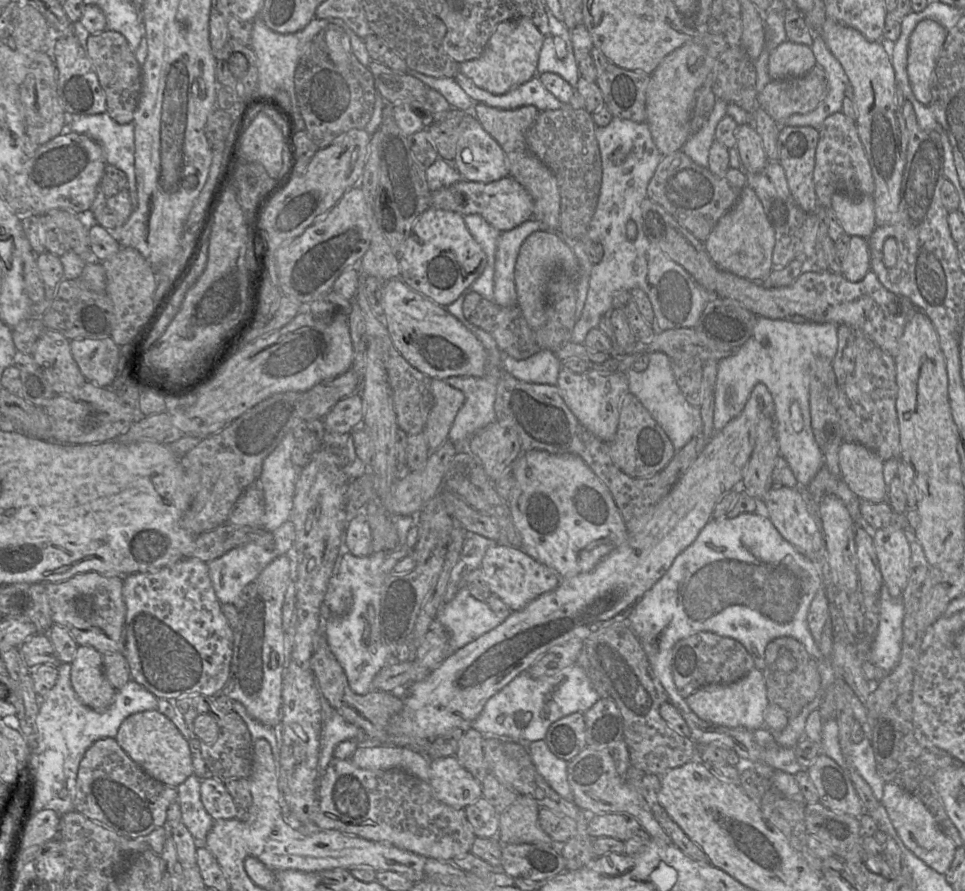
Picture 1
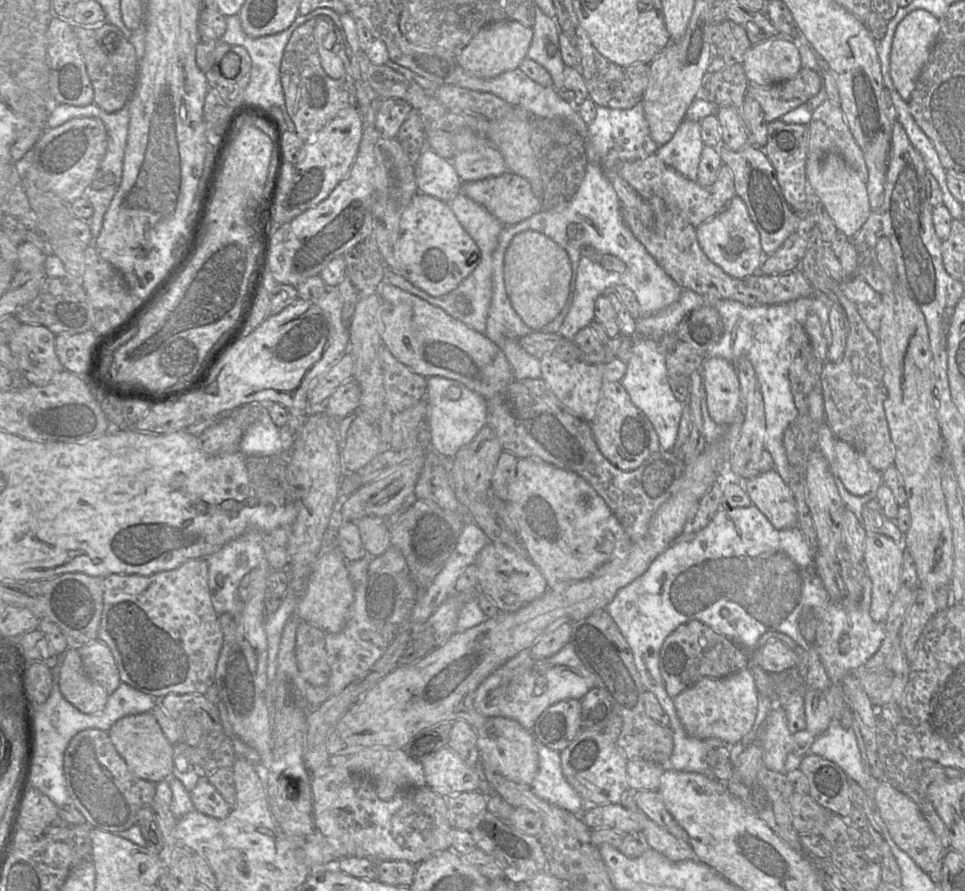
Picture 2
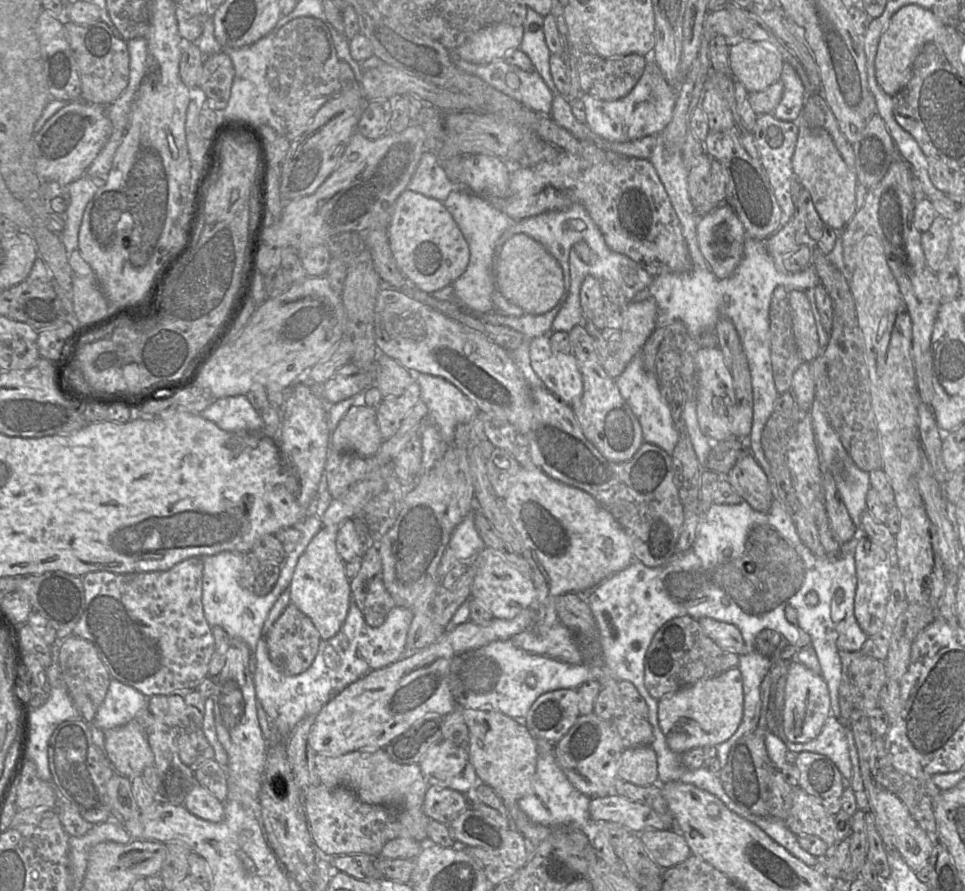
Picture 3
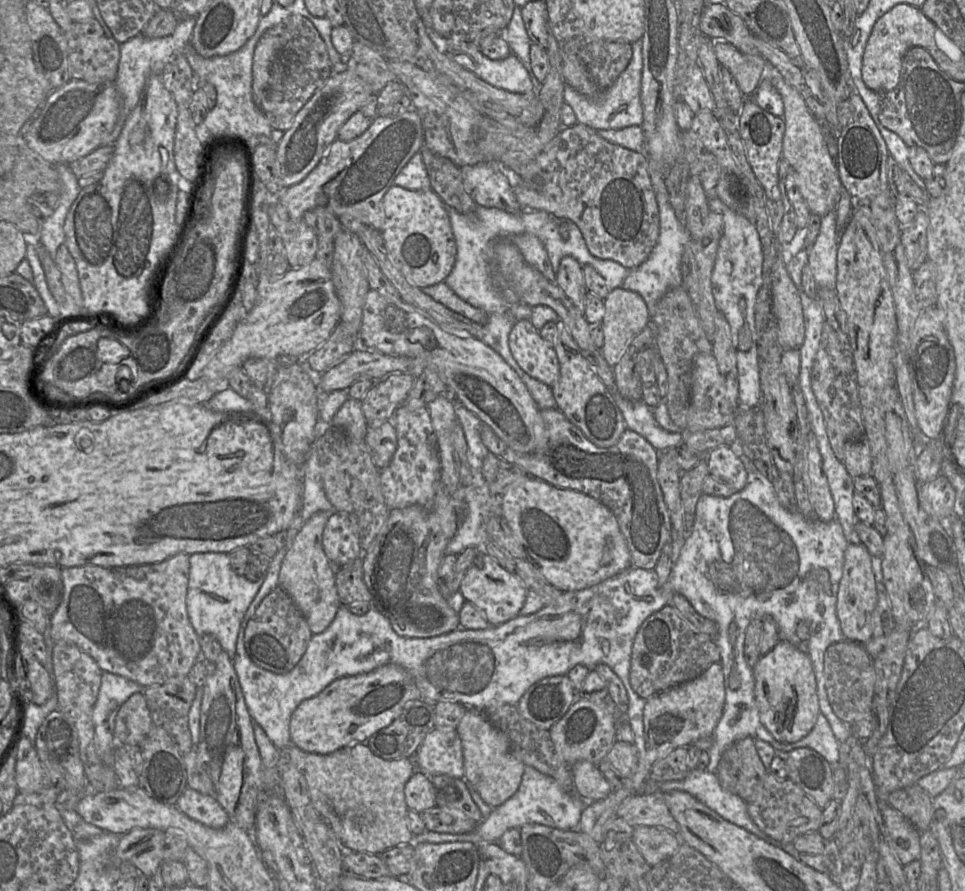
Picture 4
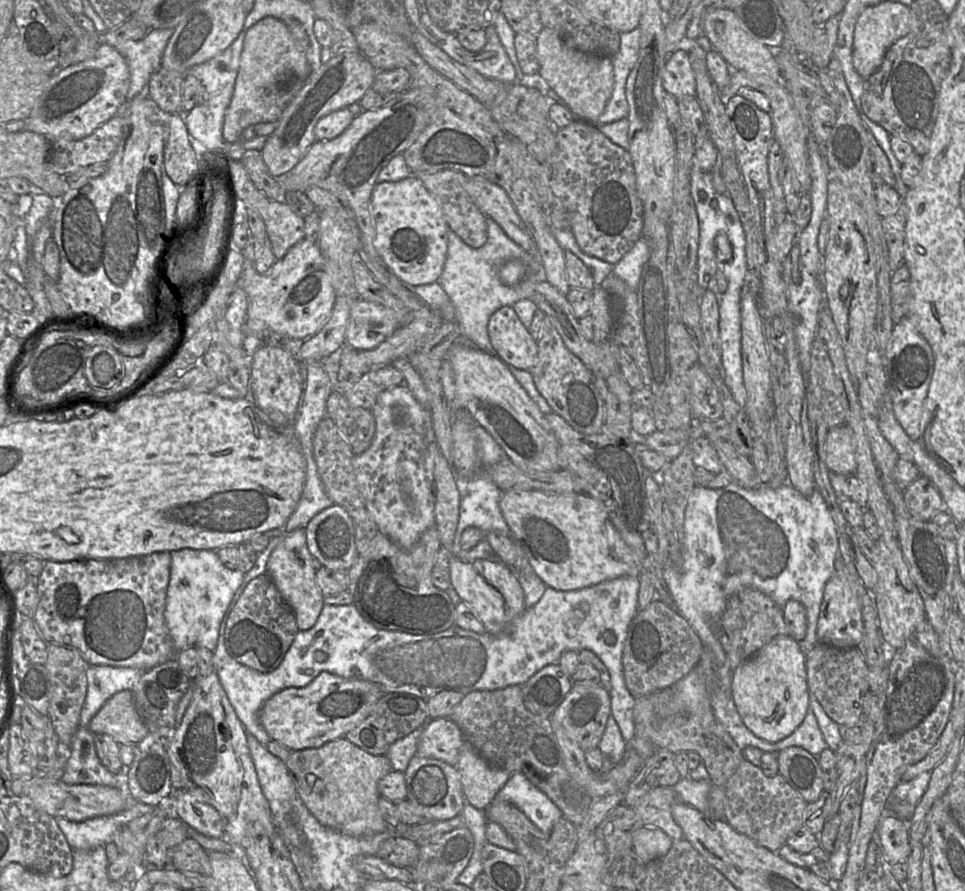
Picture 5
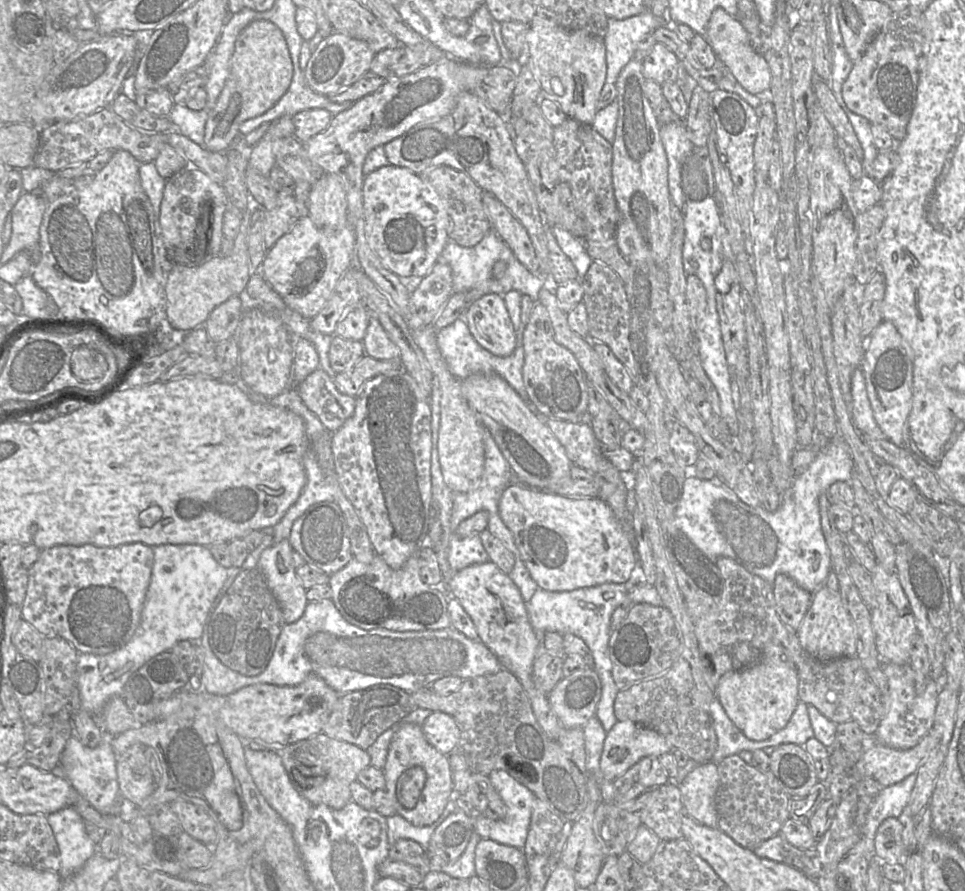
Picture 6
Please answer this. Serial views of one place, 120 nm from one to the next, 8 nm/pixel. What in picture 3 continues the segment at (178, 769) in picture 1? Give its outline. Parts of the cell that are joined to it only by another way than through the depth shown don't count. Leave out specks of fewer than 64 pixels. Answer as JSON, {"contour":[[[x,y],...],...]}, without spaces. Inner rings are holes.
{"contour":[[[136,719],[104,732],[104,752],[116,772],[132,779],[153,765],[146,731]]]}

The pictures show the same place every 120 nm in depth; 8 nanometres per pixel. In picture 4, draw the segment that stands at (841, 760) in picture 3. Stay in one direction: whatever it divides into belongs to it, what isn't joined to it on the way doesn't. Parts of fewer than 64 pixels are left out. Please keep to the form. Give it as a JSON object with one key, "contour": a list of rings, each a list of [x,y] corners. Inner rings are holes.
{"contour":[[[821,713],[807,736],[794,743],[786,743],[786,746],[810,748],[822,755],[831,766],[841,765],[840,742],[836,739],[828,720]]]}

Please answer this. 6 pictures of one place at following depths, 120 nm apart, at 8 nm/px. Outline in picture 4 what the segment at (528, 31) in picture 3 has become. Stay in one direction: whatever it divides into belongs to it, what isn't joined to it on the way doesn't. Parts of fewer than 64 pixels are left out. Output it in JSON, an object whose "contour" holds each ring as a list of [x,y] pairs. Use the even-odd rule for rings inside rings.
{"contour":[[[515,5],[513,16],[508,25],[500,31],[500,36],[508,43],[512,54],[523,63],[532,80],[534,93],[539,95],[541,82],[534,77],[531,70],[530,47],[532,42],[527,34],[520,7]]]}

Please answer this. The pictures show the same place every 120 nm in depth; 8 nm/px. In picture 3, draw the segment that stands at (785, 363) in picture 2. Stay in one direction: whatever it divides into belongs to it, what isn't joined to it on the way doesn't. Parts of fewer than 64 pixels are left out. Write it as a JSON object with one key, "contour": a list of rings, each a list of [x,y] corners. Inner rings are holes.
{"contour":[[[752,237],[746,239],[742,260],[733,274],[726,279],[720,280],[726,297],[732,301],[715,301],[715,307],[717,309],[715,312],[716,317],[711,317],[709,329],[714,329],[719,318],[726,317],[732,322],[740,337],[751,373],[753,391],[753,424],[751,434],[747,438],[747,441],[749,441],[753,455],[763,468],[770,482],[771,474],[769,464],[761,446],[761,433],[780,395],[775,387],[771,364],[769,330],[771,296],[774,289],[778,286],[783,286],[788,293],[793,290],[798,290],[806,294],[809,303],[816,309],[819,319],[822,322],[815,302],[815,288],[820,284],[820,280],[813,265],[796,273],[785,274],[779,272],[775,267],[775,258],[768,252],[766,243]]]}

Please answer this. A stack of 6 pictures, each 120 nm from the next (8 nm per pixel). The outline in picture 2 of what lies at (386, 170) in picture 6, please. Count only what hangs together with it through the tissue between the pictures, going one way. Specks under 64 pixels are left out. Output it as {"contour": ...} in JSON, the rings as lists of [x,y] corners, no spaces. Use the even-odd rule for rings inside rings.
{"contour":[[[418,192],[400,218],[395,257],[399,263],[399,275],[427,294],[443,297],[471,274],[481,254],[449,203]]]}

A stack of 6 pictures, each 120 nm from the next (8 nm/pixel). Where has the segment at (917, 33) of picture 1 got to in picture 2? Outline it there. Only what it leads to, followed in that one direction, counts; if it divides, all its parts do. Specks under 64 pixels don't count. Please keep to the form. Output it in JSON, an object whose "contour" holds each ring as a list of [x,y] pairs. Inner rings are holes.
{"contour":[[[916,9],[898,24],[892,40],[889,71],[893,84],[902,99],[908,100],[926,63],[940,31],[939,19],[924,9]]]}

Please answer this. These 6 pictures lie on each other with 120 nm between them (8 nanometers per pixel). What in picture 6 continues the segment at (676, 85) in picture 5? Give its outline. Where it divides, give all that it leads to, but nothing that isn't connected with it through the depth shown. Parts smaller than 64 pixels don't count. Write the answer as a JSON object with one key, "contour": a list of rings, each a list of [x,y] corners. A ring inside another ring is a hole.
{"contour":[[[657,42],[643,59],[643,73],[662,85],[665,82],[679,82],[683,67],[678,57],[661,42]]]}

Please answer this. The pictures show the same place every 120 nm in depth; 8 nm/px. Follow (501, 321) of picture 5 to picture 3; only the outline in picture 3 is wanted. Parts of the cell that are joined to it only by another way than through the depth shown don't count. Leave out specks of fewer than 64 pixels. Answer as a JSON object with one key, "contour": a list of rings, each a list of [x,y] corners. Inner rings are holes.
{"contour":[[[548,336],[528,340],[530,365],[543,386],[571,406],[583,392],[577,360],[571,353],[554,350]]]}

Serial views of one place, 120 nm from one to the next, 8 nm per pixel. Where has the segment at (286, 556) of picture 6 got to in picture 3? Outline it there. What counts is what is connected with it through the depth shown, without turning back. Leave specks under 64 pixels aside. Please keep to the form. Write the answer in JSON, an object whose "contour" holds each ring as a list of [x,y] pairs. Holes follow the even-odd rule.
{"contour":[[[364,480],[351,487],[338,499],[333,499],[320,517],[321,527],[299,557],[295,566],[289,587],[290,601],[305,614],[318,630],[321,639],[334,637],[341,629],[347,617],[351,603],[350,579],[345,572],[345,562],[341,559],[336,548],[336,537],[341,525],[348,519],[357,519],[365,505],[385,488],[384,482]]]}

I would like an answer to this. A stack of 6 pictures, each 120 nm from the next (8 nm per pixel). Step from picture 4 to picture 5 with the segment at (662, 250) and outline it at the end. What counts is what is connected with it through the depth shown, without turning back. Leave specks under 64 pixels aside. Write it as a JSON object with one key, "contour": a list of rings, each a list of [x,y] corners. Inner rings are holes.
{"contour":[[[641,237],[613,267],[613,273],[622,279],[628,287],[636,290],[642,268],[649,259],[649,253],[648,244]]]}

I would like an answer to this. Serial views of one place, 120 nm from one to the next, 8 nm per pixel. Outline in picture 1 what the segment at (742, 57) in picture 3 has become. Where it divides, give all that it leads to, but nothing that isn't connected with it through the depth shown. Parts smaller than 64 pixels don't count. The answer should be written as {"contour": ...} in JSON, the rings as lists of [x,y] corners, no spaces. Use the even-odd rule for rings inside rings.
{"contour":[[[788,39],[771,51],[768,70],[772,80],[780,80],[803,76],[816,65],[811,47]]]}

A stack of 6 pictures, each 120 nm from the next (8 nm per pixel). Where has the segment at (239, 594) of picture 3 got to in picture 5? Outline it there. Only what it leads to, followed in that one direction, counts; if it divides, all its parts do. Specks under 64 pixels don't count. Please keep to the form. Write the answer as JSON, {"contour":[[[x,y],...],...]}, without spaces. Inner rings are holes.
{"contour":[[[181,549],[170,554],[164,619],[175,650],[179,652],[188,647],[204,646],[214,651],[225,615],[245,574],[226,568],[215,551]]]}

